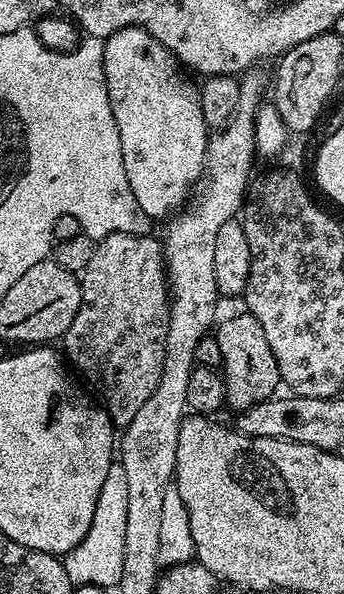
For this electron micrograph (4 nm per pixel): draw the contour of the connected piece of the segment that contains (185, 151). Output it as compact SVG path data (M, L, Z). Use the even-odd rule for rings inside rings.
M128 26L116 30L110 38L104 39L104 44L103 72L107 96L111 100L111 112L115 116L115 128L119 128L127 184L131 184L137 207L147 212L149 219L168 219L190 201L205 172L205 153L211 131L203 120L201 91L196 81L193 83L185 79L186 71L176 56L143 28Z

